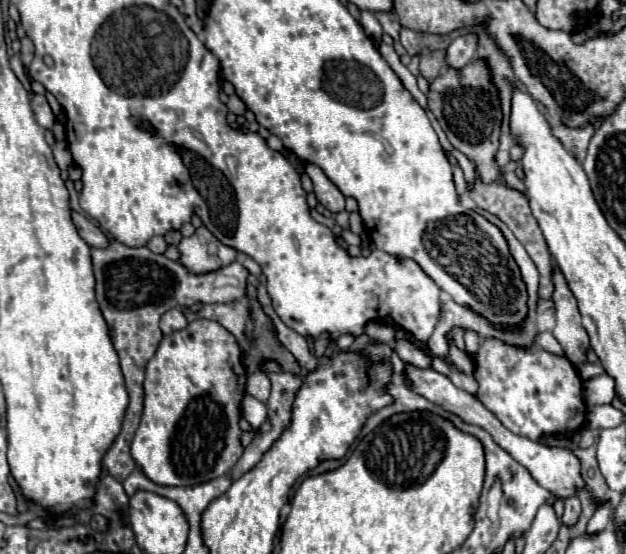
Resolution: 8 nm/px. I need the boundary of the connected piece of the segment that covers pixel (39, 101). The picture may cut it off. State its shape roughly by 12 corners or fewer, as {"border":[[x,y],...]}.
{"border":[[44,95],[32,97],[32,111],[44,129],[52,129],[54,113]]}

